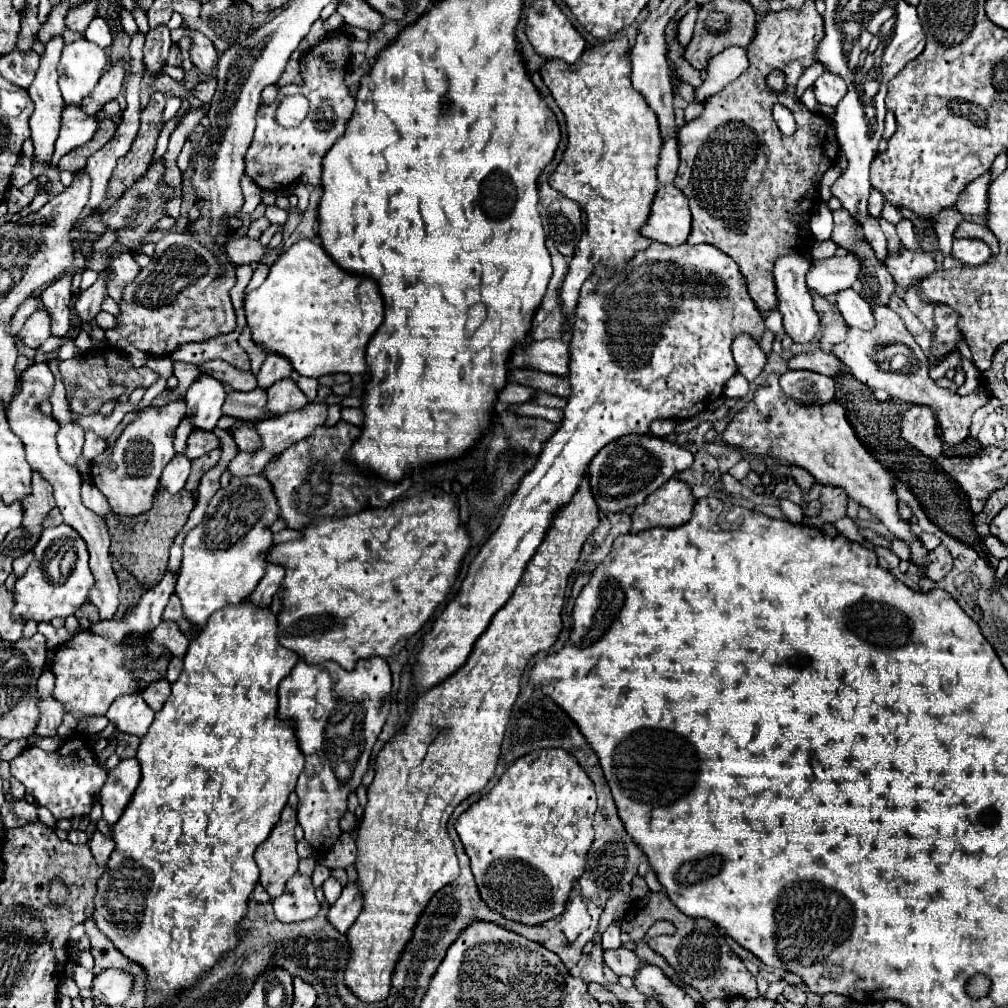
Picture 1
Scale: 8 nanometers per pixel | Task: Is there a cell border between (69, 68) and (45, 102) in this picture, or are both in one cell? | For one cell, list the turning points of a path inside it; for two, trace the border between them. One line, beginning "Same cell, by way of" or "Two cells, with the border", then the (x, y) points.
Two cells, with the border (65, 44), (61, 53), (59, 67), (57, 67), (59, 76), (59, 87), (61, 90), (61, 95), (65, 107)

